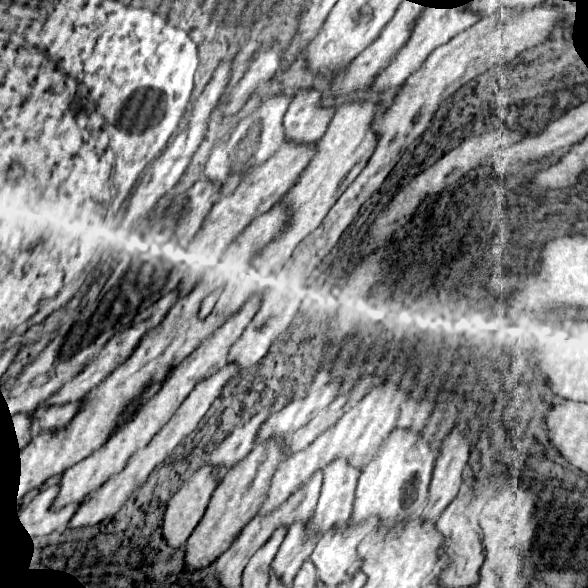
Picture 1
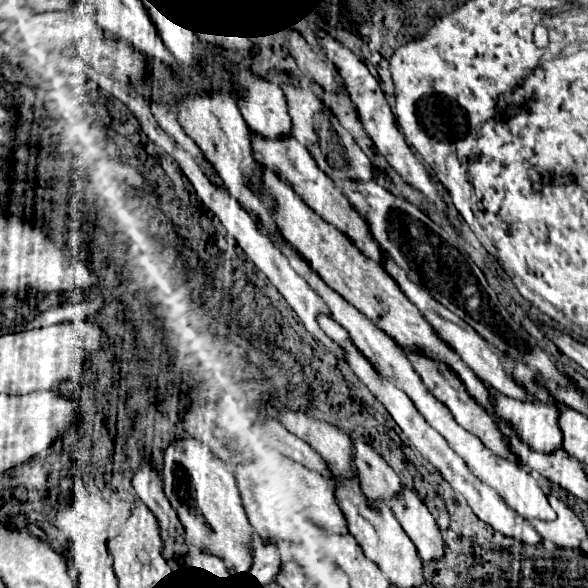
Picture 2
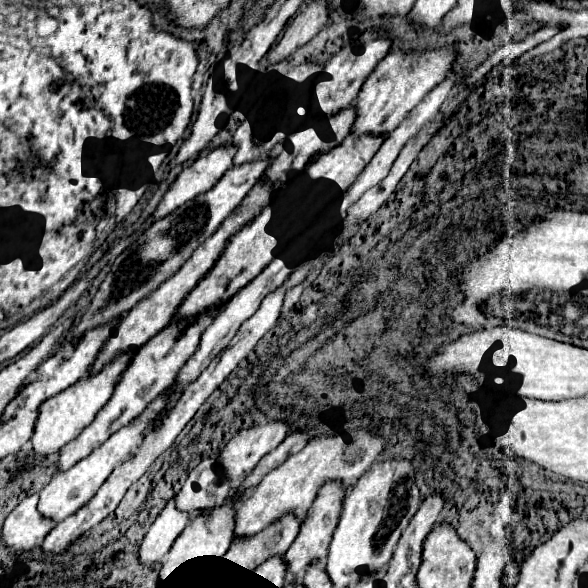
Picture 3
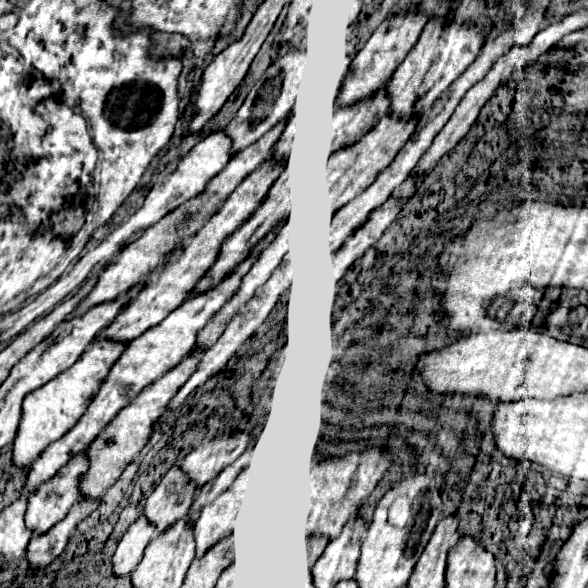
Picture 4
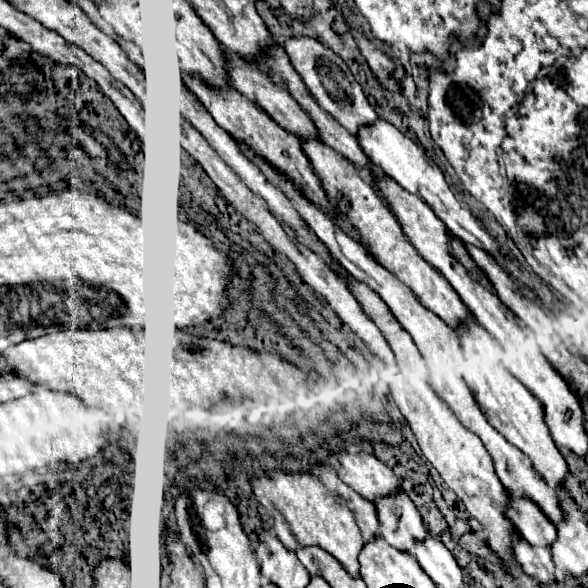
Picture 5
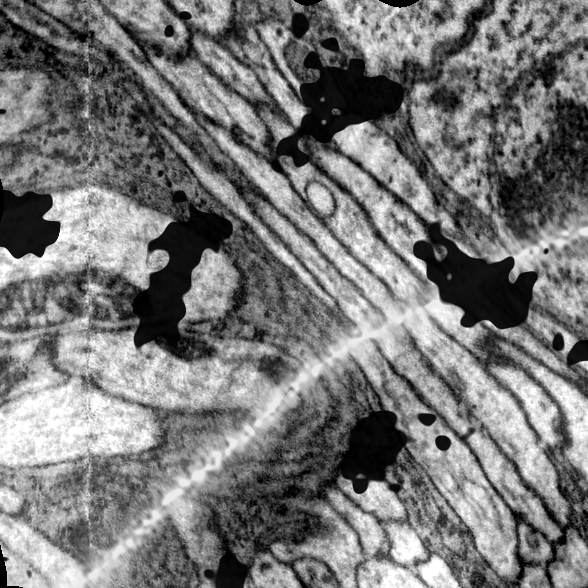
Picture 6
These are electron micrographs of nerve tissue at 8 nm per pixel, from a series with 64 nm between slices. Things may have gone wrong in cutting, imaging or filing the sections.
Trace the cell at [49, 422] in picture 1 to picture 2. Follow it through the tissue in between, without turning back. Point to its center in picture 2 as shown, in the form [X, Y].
[536, 425]

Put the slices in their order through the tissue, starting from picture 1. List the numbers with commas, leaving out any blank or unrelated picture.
1, 2, 3, 4, 5, 6

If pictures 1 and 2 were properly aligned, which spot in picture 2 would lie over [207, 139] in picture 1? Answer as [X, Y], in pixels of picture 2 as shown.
[376, 149]

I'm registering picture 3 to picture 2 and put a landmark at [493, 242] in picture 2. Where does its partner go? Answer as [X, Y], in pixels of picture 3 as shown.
[98, 234]

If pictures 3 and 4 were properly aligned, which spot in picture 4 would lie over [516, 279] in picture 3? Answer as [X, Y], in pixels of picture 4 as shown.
[536, 281]

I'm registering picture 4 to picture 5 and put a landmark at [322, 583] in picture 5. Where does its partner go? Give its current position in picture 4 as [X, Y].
[227, 577]

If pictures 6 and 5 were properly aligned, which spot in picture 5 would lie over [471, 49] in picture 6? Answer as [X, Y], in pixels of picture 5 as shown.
[487, 53]

